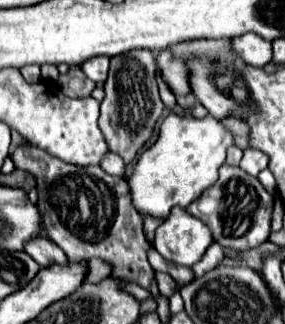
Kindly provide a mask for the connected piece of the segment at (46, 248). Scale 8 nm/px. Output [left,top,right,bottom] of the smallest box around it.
[24,236,66,266]

